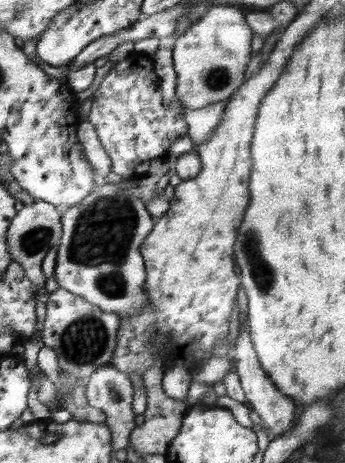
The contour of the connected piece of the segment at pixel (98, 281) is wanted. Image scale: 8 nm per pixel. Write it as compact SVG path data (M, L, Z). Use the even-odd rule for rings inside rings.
M116 183L96 185L89 196L80 204L66 210L62 217L62 242L56 257L56 278L59 287L82 296L88 302L94 303L100 310L114 312L121 320L132 318L142 313L148 306L148 294L144 292L146 282L146 268L140 256L140 244L152 230L152 216L146 212L144 204L140 202L137 190L124 190Z

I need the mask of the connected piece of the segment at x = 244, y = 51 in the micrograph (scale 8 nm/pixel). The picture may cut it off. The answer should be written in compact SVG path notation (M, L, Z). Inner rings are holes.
M207 6L206 14L193 26L180 34L173 46L173 64L177 84L175 99L186 108L198 110L214 103L226 101L241 88L244 70L250 61L252 30L244 20L244 12L234 6Z

